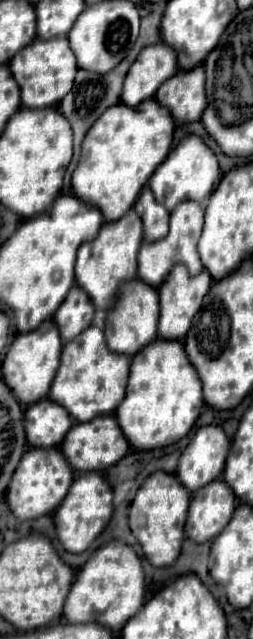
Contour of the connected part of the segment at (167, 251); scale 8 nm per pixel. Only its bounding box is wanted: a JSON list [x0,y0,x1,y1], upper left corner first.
[139,201,203,289]

